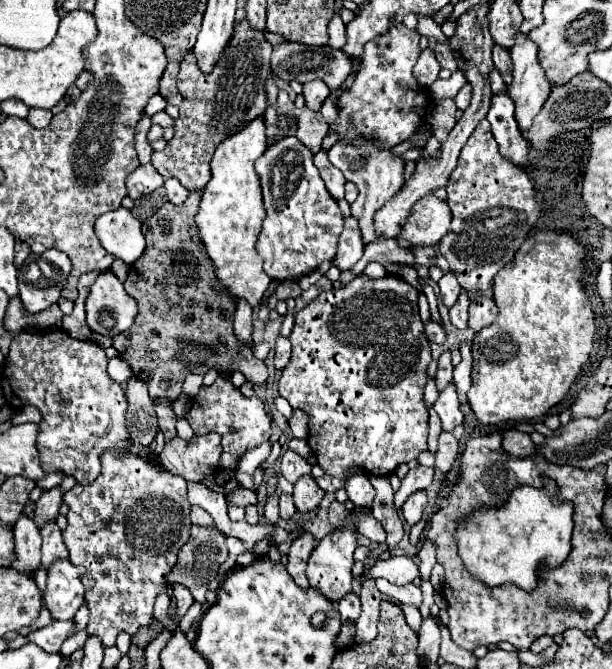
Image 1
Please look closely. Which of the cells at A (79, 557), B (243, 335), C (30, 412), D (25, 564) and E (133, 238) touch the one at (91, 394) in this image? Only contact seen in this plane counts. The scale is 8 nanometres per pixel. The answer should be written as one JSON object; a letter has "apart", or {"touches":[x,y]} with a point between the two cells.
{"A":{"touches":[100,462]},"B":"apart","C":{"touches":[35,407]},"D":"apart","E":"apart"}

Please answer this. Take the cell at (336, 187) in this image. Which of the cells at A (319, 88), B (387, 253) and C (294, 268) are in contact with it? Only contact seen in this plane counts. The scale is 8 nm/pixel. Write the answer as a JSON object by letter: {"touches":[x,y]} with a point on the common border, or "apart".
{"A":"apart","B":"apart","C":{"touches":[323,179]}}

